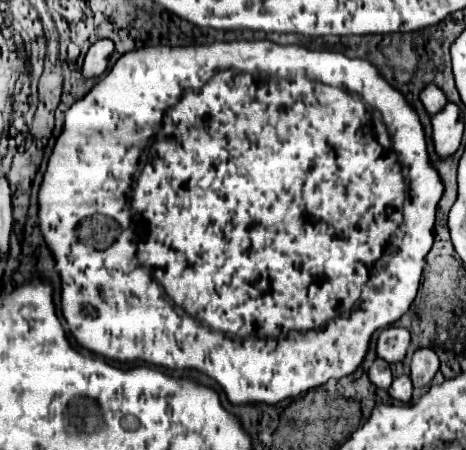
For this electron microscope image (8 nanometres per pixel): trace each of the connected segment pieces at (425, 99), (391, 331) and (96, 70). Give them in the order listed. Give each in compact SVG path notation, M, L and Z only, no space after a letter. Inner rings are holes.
M428 84L422 92L420 92L420 100L424 104L424 108L428 110L428 114L434 114L438 110L444 108L444 104L448 102L444 92L440 92L440 88L436 88L436 84Z
M390 326L382 330L382 334L378 336L376 352L382 360L386 360L388 364L394 364L404 360L408 346L410 346L410 332L400 326Z
M100 38L98 42L94 42L84 58L84 66L82 66L84 76L86 78L100 76L106 70L112 52L114 52L114 42L110 38Z

